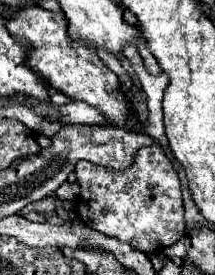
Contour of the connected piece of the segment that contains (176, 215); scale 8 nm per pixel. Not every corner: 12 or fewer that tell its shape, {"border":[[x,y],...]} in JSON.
{"border":[[158,144],[126,172],[76,164],[76,210],[144,254],[186,236]]}

